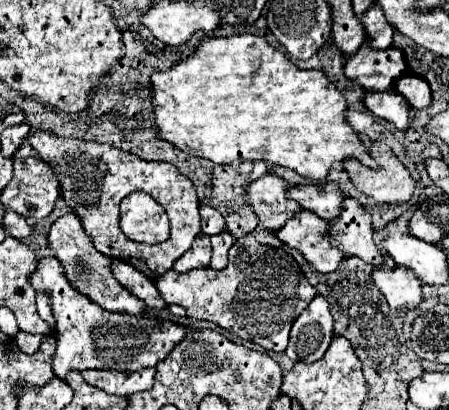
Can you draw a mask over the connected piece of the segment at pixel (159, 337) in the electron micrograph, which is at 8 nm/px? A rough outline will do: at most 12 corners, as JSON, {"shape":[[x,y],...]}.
{"shape":[[53,256],[29,282],[57,320],[53,370],[141,370],[185,334],[103,310]]}

